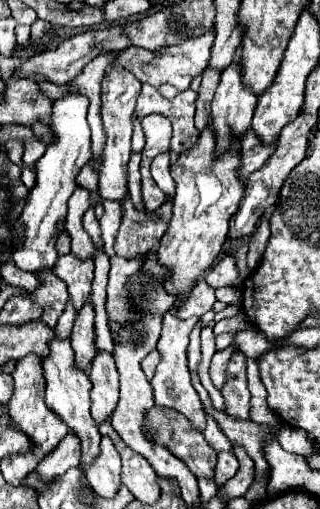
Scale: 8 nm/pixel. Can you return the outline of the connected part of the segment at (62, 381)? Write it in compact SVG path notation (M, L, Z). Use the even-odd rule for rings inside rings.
M53 338L53 342L49 344L51 352L47 356L47 360L43 360L43 368L45 368L45 380L47 380L47 390L45 390L45 402L47 406L67 424L67 428L79 438L81 442L81 466L93 464L95 456L99 456L99 442L101 442L101 434L97 430L95 420L91 418L91 382L89 376L85 372L79 372L75 368L75 354L73 348L69 344L69 340L57 340Z

